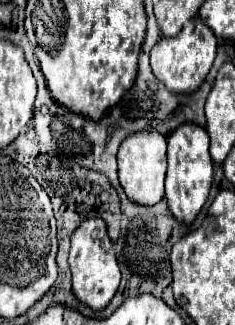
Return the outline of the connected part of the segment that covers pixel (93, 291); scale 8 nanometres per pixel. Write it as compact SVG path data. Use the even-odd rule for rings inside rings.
M84 219L80 227L72 233L72 247L70 247L70 271L72 271L72 291L76 299L90 309L104 309L114 293L118 291L120 283L120 267L114 255L112 241L104 227L102 219Z

